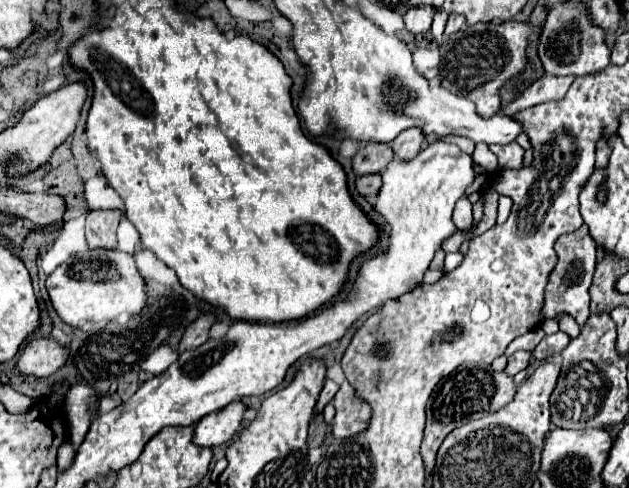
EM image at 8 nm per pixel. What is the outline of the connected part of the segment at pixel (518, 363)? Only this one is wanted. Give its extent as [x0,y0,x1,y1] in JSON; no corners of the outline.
[504,350,532,376]

